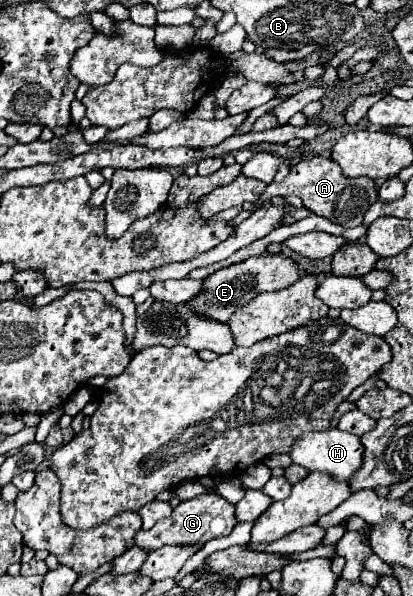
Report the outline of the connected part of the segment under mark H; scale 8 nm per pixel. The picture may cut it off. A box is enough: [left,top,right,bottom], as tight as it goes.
[290,427,364,483]

